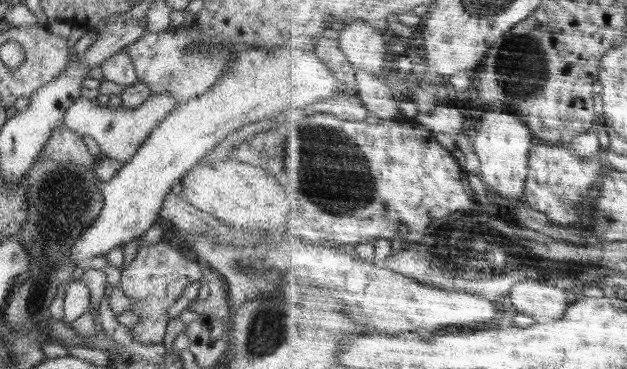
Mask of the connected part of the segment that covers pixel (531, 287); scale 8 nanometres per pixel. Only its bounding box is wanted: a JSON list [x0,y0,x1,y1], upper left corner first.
[511,279,569,322]

